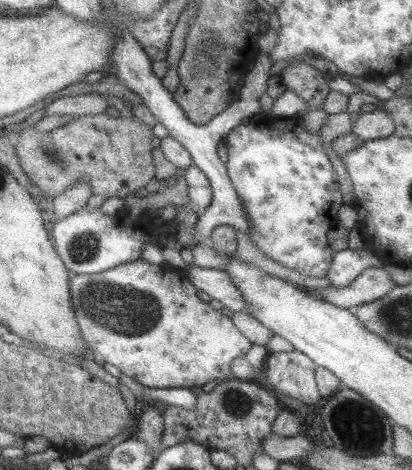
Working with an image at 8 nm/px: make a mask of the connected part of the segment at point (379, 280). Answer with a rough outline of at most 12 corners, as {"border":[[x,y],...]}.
{"border":[[368,267],[346,287],[306,292],[344,310],[370,303],[396,283],[382,267]]}

